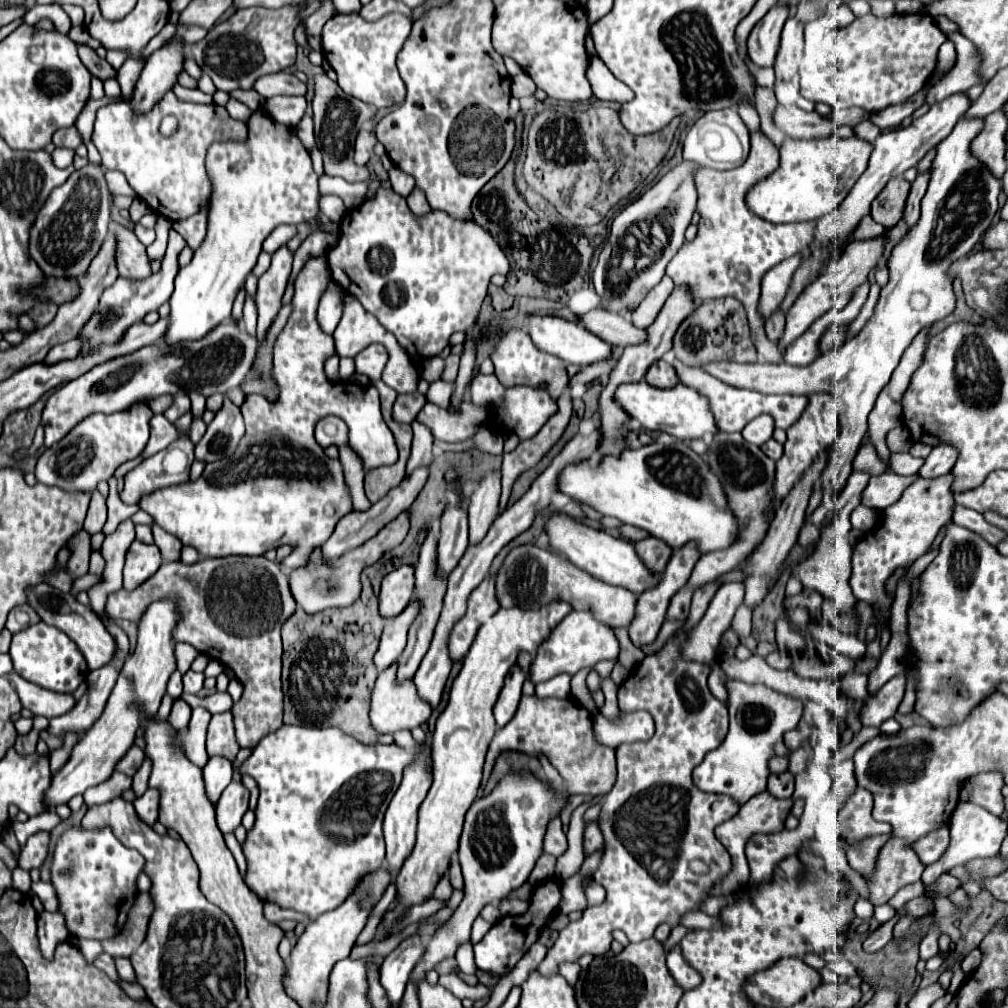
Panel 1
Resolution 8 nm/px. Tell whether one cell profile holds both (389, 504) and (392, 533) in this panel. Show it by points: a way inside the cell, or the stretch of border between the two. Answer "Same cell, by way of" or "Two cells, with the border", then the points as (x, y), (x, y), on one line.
Two cells, with the border (342, 555), (345, 555), (346, 551), (351, 551), (354, 547), (359, 547), (368, 539), (375, 537), (384, 525), (391, 523), (402, 511), (411, 508)

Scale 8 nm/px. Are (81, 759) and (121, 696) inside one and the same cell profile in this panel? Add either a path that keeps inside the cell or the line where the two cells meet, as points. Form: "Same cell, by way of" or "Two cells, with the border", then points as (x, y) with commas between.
Same cell, by way of (103, 728)

